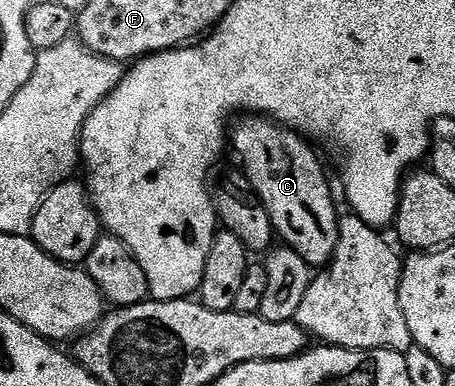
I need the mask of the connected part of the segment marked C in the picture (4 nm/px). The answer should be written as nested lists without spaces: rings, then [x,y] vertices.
[[[246,115],[238,120],[243,121],[238,121],[235,125],[233,122],[232,149],[234,145],[239,159],[242,160],[241,172],[249,181],[250,188],[256,194],[262,208],[266,210],[275,234],[281,239],[283,237],[286,240],[283,242],[294,249],[296,255],[300,255],[300,259],[304,259],[307,265],[311,267],[328,265],[337,247],[340,212],[338,213],[333,199],[330,198],[330,181],[326,178],[326,173],[322,170],[313,147],[310,146],[313,144],[305,136],[261,115]]]

